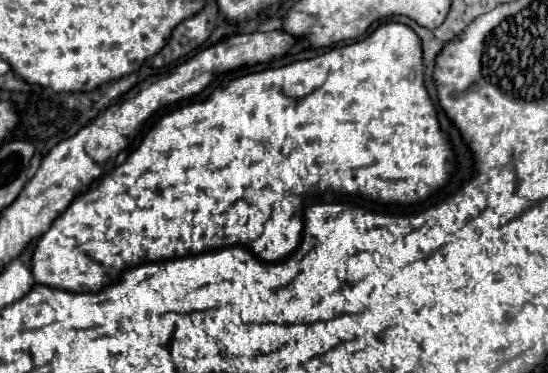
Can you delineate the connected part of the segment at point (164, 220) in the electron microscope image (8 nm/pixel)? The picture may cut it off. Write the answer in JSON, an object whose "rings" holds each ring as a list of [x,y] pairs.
{"rings":[[[385,22],[365,40],[345,44],[345,46],[335,46],[327,50],[325,54],[311,58],[311,60],[301,60],[301,62],[293,62],[283,68],[263,70],[263,72],[235,78],[227,86],[217,88],[209,96],[209,100],[183,106],[163,116],[155,124],[155,128],[151,128],[149,134],[143,138],[141,146],[119,168],[115,168],[109,176],[105,176],[95,188],[77,196],[75,202],[43,234],[43,240],[37,242],[33,260],[31,260],[35,282],[51,286],[51,288],[71,290],[71,292],[99,292],[99,288],[105,288],[107,282],[111,284],[113,280],[111,274],[119,274],[121,270],[121,266],[115,266],[115,264],[103,266],[101,262],[125,262],[125,270],[129,270],[145,262],[175,260],[179,256],[181,258],[189,256],[193,250],[195,254],[201,254],[201,252],[221,250],[225,246],[227,248],[243,246],[247,250],[253,250],[253,254],[265,262],[279,262],[287,258],[299,246],[299,240],[301,240],[301,216],[299,214],[301,214],[301,208],[305,206],[303,200],[311,196],[311,190],[313,194],[321,194],[331,184],[333,184],[333,192],[341,192],[341,194],[347,192],[351,196],[361,196],[365,200],[369,198],[379,204],[409,206],[409,204],[427,200],[431,194],[441,190],[451,180],[457,166],[455,166],[455,152],[449,142],[449,136],[439,128],[437,110],[427,94],[423,76],[425,76],[423,74],[423,48],[421,48],[419,36],[401,22]]]}

